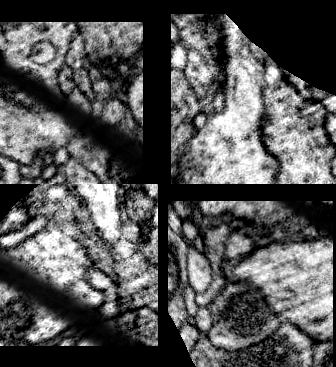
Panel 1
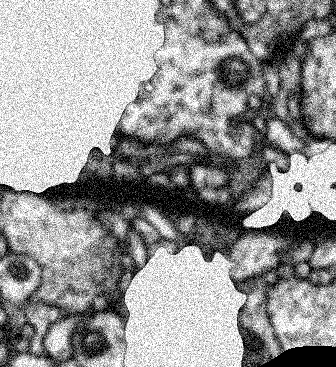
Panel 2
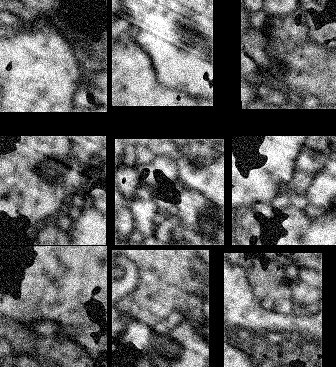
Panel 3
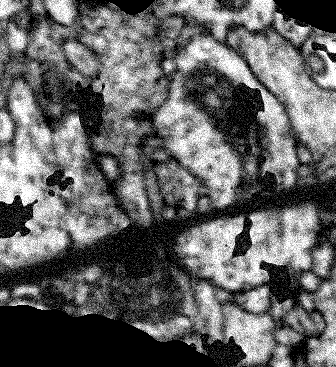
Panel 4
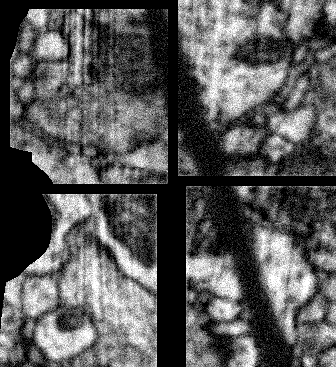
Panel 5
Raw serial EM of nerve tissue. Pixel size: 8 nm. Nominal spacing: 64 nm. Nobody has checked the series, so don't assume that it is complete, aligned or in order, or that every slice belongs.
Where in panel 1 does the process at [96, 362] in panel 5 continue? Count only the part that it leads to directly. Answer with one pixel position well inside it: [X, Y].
[116, 27]

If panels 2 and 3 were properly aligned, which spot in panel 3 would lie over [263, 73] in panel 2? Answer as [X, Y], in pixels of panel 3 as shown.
[79, 176]

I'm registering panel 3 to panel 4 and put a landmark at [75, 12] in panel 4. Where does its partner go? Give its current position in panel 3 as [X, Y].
[280, 10]

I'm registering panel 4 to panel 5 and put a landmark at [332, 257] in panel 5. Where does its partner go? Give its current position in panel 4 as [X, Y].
[202, 290]

